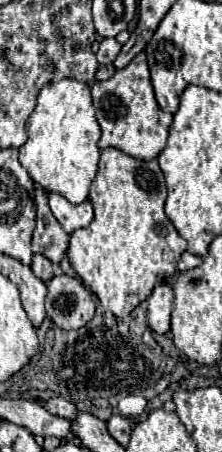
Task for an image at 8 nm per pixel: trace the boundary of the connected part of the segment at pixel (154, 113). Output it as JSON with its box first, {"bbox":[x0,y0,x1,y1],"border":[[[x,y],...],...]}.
{"bbox":[91,54,173,160],"border":[[[145,54],[133,58],[125,68],[117,70],[109,80],[93,82],[91,94],[97,110],[97,122],[101,126],[99,148],[113,146],[139,160],[151,160],[159,156],[159,152],[167,144],[167,130],[169,124],[173,122],[173,116],[163,112],[155,100]]]}

